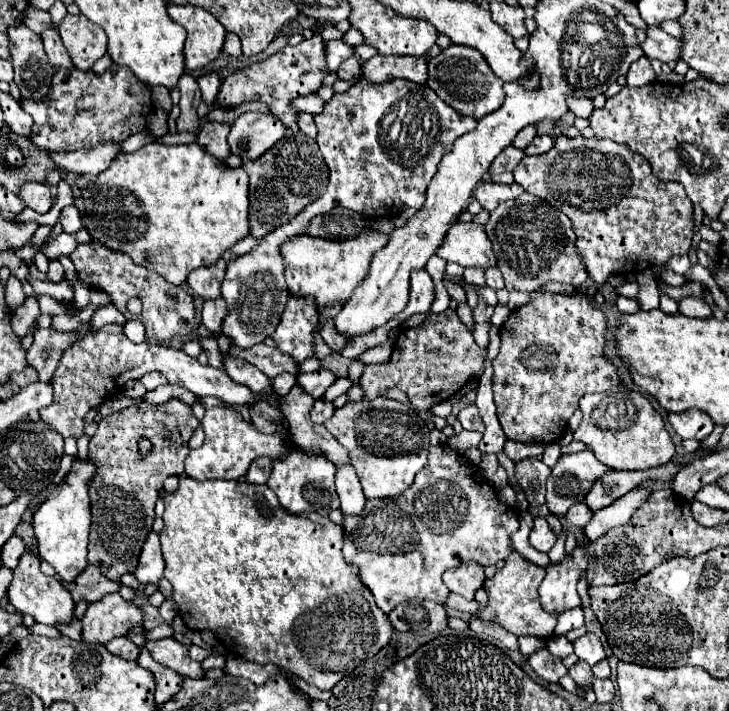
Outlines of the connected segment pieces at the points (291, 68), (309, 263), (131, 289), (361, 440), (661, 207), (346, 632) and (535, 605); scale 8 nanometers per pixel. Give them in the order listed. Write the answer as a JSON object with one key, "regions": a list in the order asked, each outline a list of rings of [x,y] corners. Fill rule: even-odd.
{"regions":[[[[314,34],[312,38],[300,42],[298,46],[286,46],[274,56],[250,64],[248,68],[236,74],[230,74],[218,92],[218,102],[222,106],[238,106],[242,102],[262,100],[270,106],[276,118],[280,118],[292,132],[298,132],[298,124],[296,124],[298,112],[290,108],[290,102],[302,94],[316,92],[322,86],[322,78],[328,72],[330,70],[326,66],[326,40],[320,34]]],[[[382,230],[360,232],[350,240],[328,240],[302,234],[284,246],[284,274],[290,294],[300,298],[312,298],[318,308],[344,304],[352,296],[354,288],[368,276],[374,254],[384,248],[390,240],[390,234]]],[[[90,242],[90,244],[80,244],[70,256],[68,256],[74,266],[76,266],[76,278],[84,284],[88,284],[94,290],[104,290],[110,298],[112,304],[126,316],[126,320],[138,320],[136,314],[130,314],[126,308],[126,302],[132,296],[142,298],[142,314],[140,322],[146,328],[146,338],[152,342],[170,342],[174,338],[182,338],[184,342],[190,338],[214,338],[214,334],[196,318],[194,312],[194,300],[192,294],[180,290],[178,286],[166,282],[160,278],[160,274],[148,272],[144,266],[138,266],[132,262],[128,254],[122,254],[118,250],[110,250],[102,246],[100,242]]],[[[380,396],[374,400],[346,402],[324,426],[348,450],[368,500],[400,496],[428,462],[430,430],[412,408],[398,400]]],[[[558,136],[558,138],[554,138],[554,148],[552,148],[550,152],[540,154],[540,156],[526,156],[526,158],[522,160],[522,162],[516,166],[516,170],[514,170],[514,180],[516,180],[526,192],[530,192],[530,194],[534,194],[534,196],[538,196],[538,198],[542,198],[542,200],[546,200],[546,202],[552,204],[552,206],[556,206],[558,210],[562,210],[562,212],[572,220],[574,232],[576,232],[576,236],[578,236],[576,248],[580,250],[580,254],[582,254],[582,258],[584,258],[584,264],[586,264],[586,268],[588,268],[590,278],[592,278],[594,282],[598,282],[598,284],[606,282],[606,278],[608,278],[610,274],[636,276],[636,274],[640,274],[640,272],[644,272],[644,270],[648,270],[648,268],[652,268],[652,266],[664,266],[672,256],[682,256],[682,254],[688,254],[688,250],[690,250],[692,236],[694,236],[694,232],[692,232],[692,226],[694,226],[694,224],[692,224],[692,202],[686,198],[684,188],[682,188],[678,182],[662,182],[662,180],[656,180],[656,178],[652,176],[652,170],[650,170],[648,160],[646,160],[644,156],[640,156],[640,154],[636,154],[636,152],[632,152],[632,150],[628,150],[628,146],[624,146],[624,144],[612,142],[612,140],[608,140],[608,138],[590,138],[590,140],[588,140],[588,138],[582,138],[582,136],[578,136],[578,138]]],[[[184,478],[180,480],[180,486],[176,492],[166,494],[164,498],[164,528],[160,532],[160,542],[162,542],[162,552],[164,552],[164,560],[166,560],[166,570],[164,570],[164,578],[172,584],[174,588],[174,602],[178,606],[178,614],[184,620],[184,624],[190,630],[212,630],[216,634],[216,638],[228,646],[230,650],[234,650],[236,656],[246,658],[248,662],[256,662],[256,664],[278,664],[280,668],[292,672],[294,676],[306,680],[308,684],[320,688],[320,690],[332,690],[342,678],[344,674],[348,674],[352,670],[352,662],[360,660],[368,660],[372,656],[376,656],[392,638],[392,622],[388,618],[388,614],[384,614],[376,602],[372,592],[362,584],[360,576],[358,576],[358,566],[348,564],[342,558],[342,546],[344,546],[344,528],[340,524],[334,524],[328,516],[322,514],[290,514],[280,500],[276,498],[276,494],[264,486],[264,484],[250,484],[250,482],[240,482],[240,480],[204,480],[198,482],[194,478]],[[350,646],[360,646],[362,656],[360,658],[346,658],[344,648]]],[[[512,552],[510,558],[506,560],[506,566],[502,570],[498,570],[496,576],[492,576],[484,582],[484,590],[488,592],[488,606],[481,612],[471,614],[446,608],[448,616],[466,621],[473,617],[490,620],[490,622],[500,624],[502,628],[506,628],[508,632],[512,632],[516,636],[536,636],[536,638],[550,638],[552,636],[558,616],[546,612],[542,608],[540,598],[538,598],[538,590],[528,590],[528,560],[522,558],[518,552]]]]}

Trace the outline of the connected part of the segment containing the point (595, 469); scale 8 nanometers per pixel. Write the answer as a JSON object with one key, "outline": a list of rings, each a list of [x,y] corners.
{"outline":[[[592,450],[560,456],[546,482],[548,508],[562,514],[576,502],[582,502],[594,482],[606,472],[610,472],[610,468],[602,464]]]}

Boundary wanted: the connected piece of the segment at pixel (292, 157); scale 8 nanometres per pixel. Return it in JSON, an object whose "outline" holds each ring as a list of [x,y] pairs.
{"outline":[[[300,132],[286,134],[260,158],[244,160],[242,168],[250,176],[250,234],[256,238],[290,222],[306,204],[320,198],[328,186],[328,166],[316,140]]]}

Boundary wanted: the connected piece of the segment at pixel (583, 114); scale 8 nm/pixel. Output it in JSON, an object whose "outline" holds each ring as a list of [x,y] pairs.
{"outline":[[[568,98],[568,108],[580,116],[580,118],[588,118],[592,112],[592,100],[590,98]]]}

